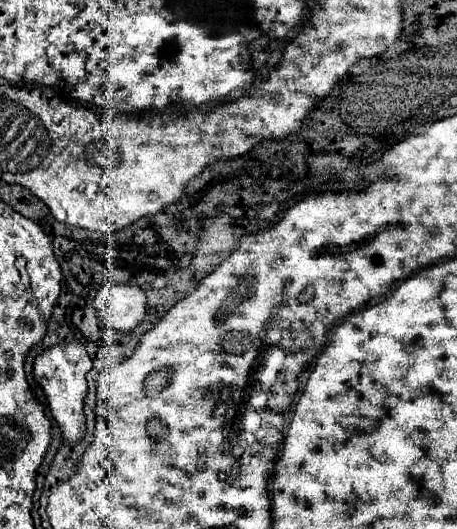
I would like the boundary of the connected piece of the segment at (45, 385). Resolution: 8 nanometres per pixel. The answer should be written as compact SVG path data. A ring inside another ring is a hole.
M79 343L53 345L47 351L43 351L39 357L35 357L35 365L33 365L35 381L41 385L41 389L47 395L51 413L63 431L63 439L71 441L71 443L77 443L85 431L83 397L87 393L85 375L89 369L91 369L91 359L89 359L85 347Z

